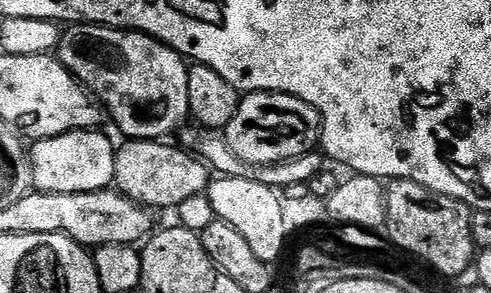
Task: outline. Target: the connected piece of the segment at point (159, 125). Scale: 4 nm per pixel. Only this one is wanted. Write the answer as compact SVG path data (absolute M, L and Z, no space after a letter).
M74 24L65 27L56 43L54 55L72 77L83 88L88 89L98 101L101 109L116 123L118 131L128 140L163 141L173 132L179 133L189 123L190 86L185 57L175 52L169 44L155 40L144 32L133 32L122 28L109 28L103 24Z

